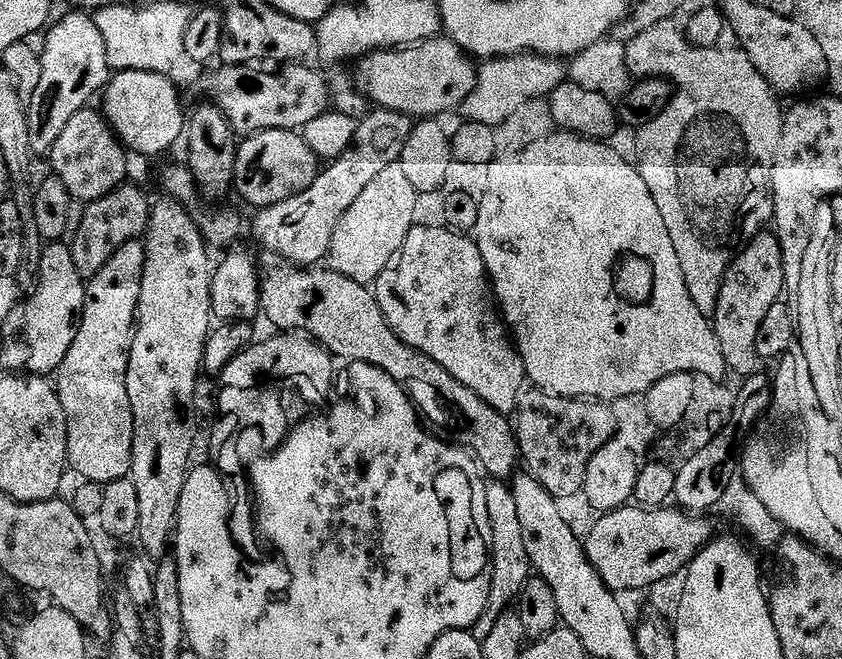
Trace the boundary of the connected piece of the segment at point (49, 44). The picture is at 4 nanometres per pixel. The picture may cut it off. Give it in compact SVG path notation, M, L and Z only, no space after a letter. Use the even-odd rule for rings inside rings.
M73 11L67 13L58 26L51 28L45 35L46 42L41 49L40 61L42 62L42 75L38 87L28 100L28 125L30 126L30 148L35 157L47 157L61 137L66 123L70 122L74 114L87 107L90 98L99 95L112 77L112 69L109 66L109 58L106 54L106 44L103 41L102 32L98 30L95 19L86 12Z

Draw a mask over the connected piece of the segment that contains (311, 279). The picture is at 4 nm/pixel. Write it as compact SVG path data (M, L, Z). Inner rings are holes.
M287 262L275 263L265 272L263 269L260 276L260 312L276 327L273 329L291 330L293 333L303 334L322 345L337 361L378 366L378 370L390 374L390 378L394 378L394 382L398 382L404 388L419 415L425 421L428 419L437 428L435 431L441 437L471 453L477 465L481 469L485 468L497 481L507 481L513 475L512 467L518 464L518 449L516 433L509 417L494 410L482 398L478 398L478 394L470 390L470 386L462 386L462 382L458 382L454 374L442 370L438 362L403 344L386 322L376 301L375 291L371 287L333 272L328 266L296 267Z

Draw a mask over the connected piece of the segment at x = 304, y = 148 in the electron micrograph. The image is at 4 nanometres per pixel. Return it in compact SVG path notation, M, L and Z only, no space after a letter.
M271 128L245 137L237 147L235 158L235 191L255 209L269 208L304 193L314 182L322 164L303 135L287 128Z

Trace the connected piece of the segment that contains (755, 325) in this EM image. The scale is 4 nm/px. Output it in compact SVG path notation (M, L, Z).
M771 231L757 234L736 253L736 259L728 267L718 294L718 306L714 313L714 327L718 346L722 346L722 358L726 358L729 373L752 376L762 364L758 354L758 329L766 319L770 306L781 303L785 295L782 247Z

